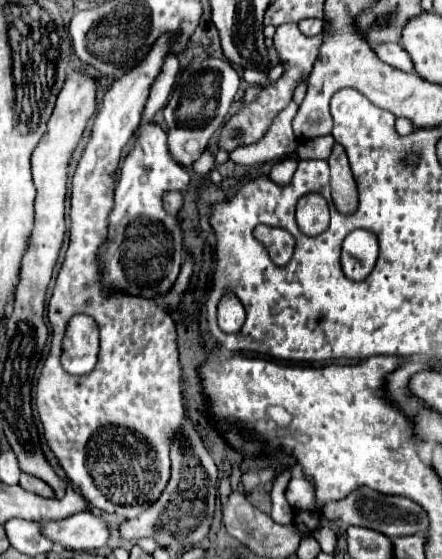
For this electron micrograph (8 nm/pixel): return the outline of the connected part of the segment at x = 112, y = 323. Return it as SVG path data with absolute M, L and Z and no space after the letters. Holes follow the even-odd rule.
M170 34L160 36L146 58L142 58L136 66L132 66L124 76L116 78L110 90L102 100L102 110L94 120L92 138L78 162L78 168L72 176L72 230L70 230L70 246L66 252L66 260L56 278L56 286L48 304L48 320L52 324L52 342L50 352L44 360L38 384L36 384L36 406L40 412L40 420L44 426L44 438L64 468L66 476L74 486L80 488L82 496L94 504L96 508L118 514L124 518L134 518L142 514L162 494L166 482L170 478L170 438L182 430L184 406L180 392L180 360L178 360L178 344L176 344L176 324L170 314L162 310L156 300L150 298L134 298L128 294L98 294L98 266L94 266L94 250L98 250L98 242L102 242L102 234L106 234L106 212L110 212L110 204L114 198L114 170L120 162L120 152L134 134L140 124L144 106L150 96L150 88L156 76L162 70L164 60L170 56ZM74 314L90 314L100 326L100 354L96 368L86 376L72 376L64 372L60 364L62 354L62 338L66 330L66 322Z

